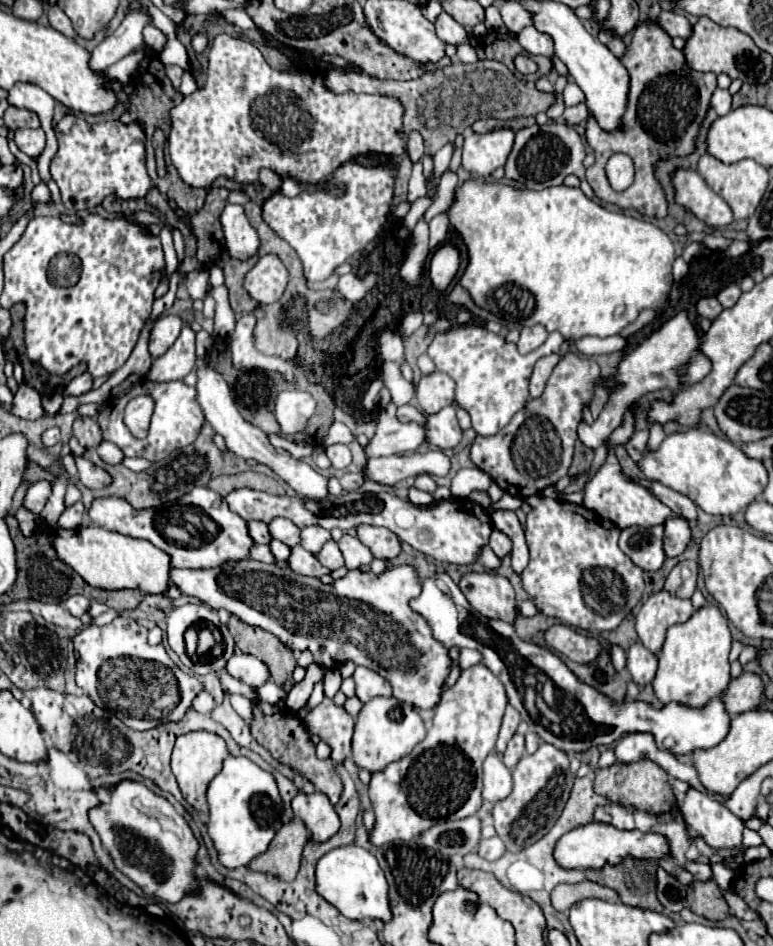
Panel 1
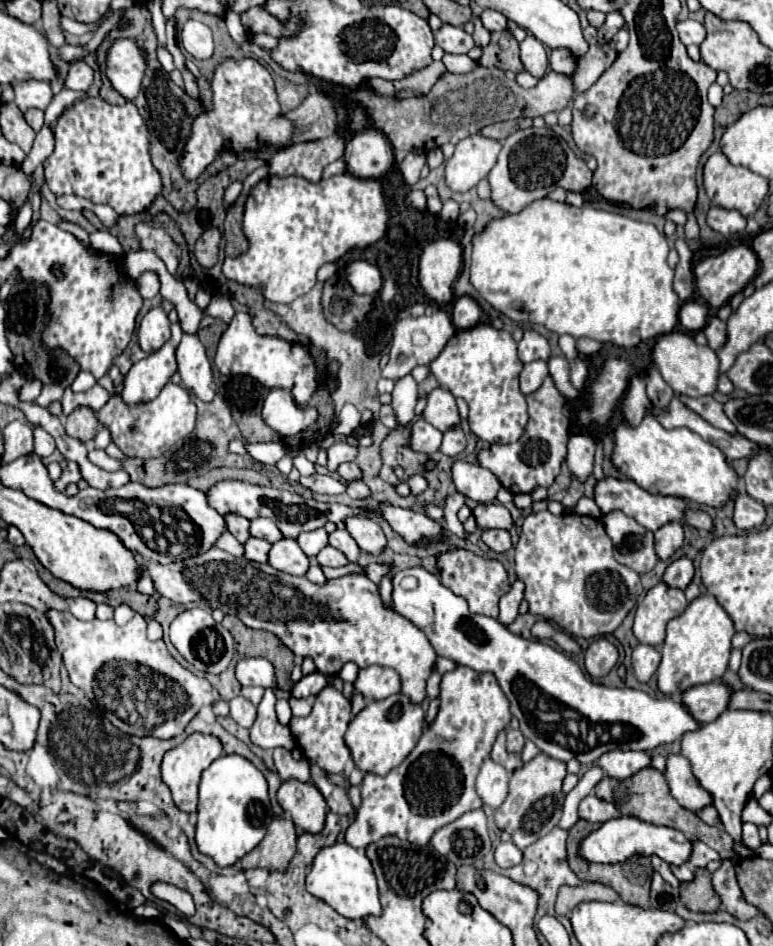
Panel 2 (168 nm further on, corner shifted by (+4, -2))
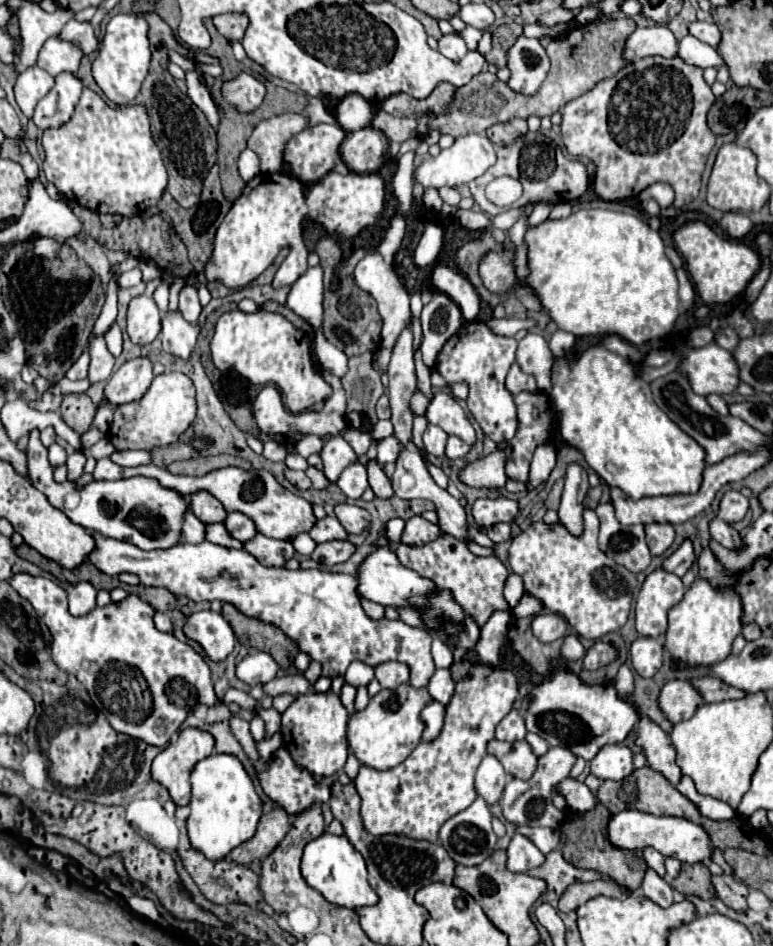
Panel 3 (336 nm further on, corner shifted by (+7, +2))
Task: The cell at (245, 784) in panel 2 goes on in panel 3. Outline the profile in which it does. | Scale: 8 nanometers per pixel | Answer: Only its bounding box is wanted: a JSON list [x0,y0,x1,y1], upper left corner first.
[188,754,262,860]

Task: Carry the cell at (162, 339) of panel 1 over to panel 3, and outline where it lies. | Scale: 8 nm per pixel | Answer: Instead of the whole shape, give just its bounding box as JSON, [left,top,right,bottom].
[128,296,160,344]

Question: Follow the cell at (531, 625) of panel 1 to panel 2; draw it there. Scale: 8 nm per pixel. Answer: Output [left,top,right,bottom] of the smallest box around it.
[507,614,535,638]

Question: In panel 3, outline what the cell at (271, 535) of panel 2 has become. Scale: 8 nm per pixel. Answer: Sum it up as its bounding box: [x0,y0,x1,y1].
[222,512,258,542]

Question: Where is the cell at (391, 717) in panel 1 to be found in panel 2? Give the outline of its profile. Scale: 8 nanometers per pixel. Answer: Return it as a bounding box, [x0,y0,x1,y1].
[345,694,425,776]

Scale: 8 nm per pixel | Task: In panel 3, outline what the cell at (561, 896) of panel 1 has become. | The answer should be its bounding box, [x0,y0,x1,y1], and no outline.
[558,880,620,912]

